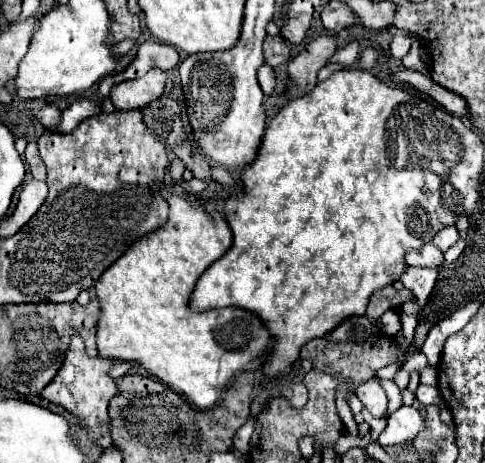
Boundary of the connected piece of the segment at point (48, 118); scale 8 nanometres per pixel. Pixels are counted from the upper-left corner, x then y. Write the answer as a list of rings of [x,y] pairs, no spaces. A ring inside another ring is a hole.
[[[46,104],[43,109],[37,113],[37,119],[39,123],[45,127],[45,129],[55,129],[59,125],[59,119],[61,119],[61,111],[57,109],[55,104]]]

